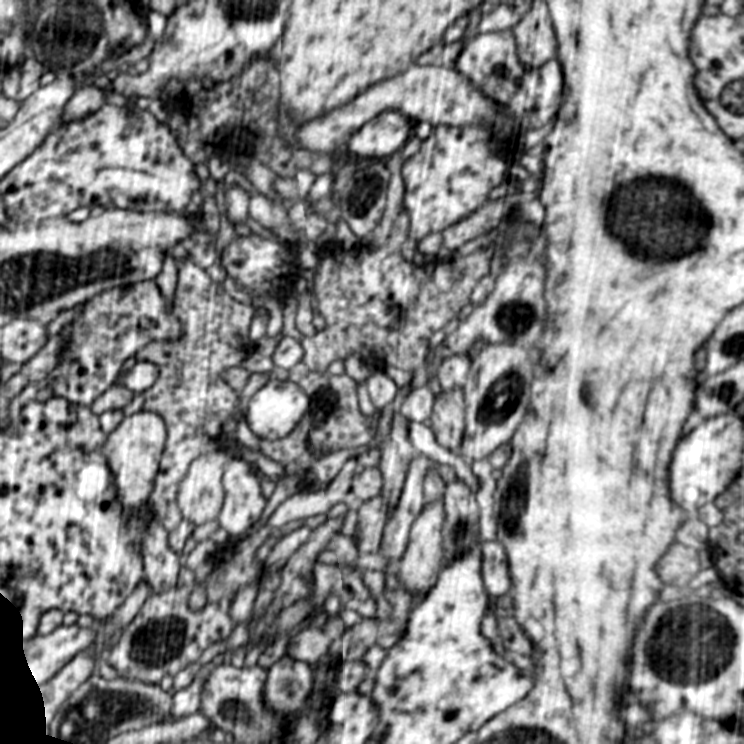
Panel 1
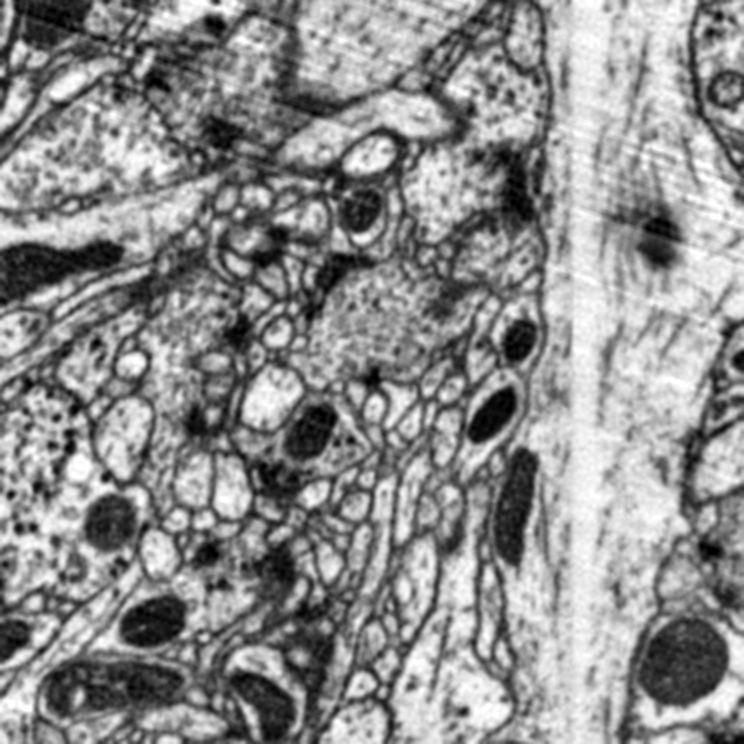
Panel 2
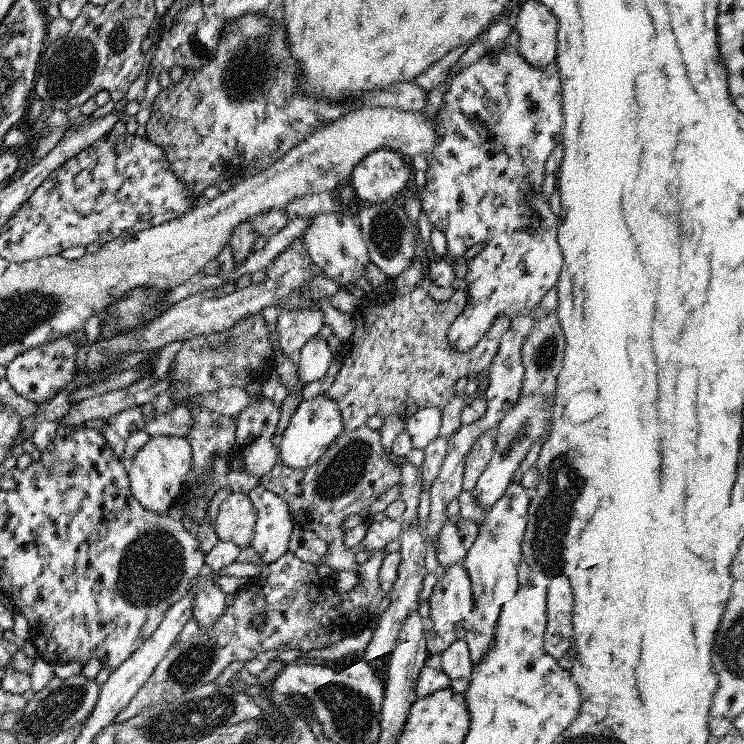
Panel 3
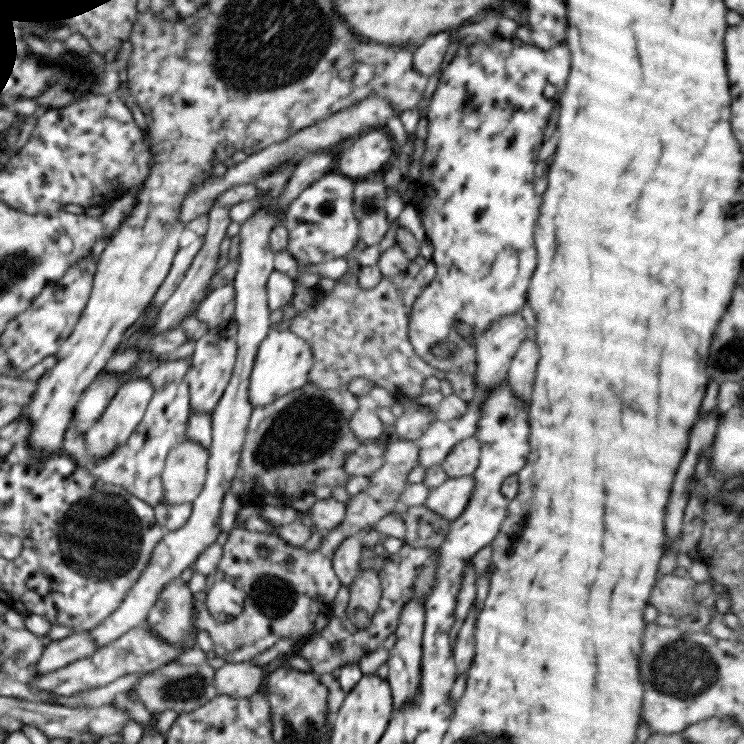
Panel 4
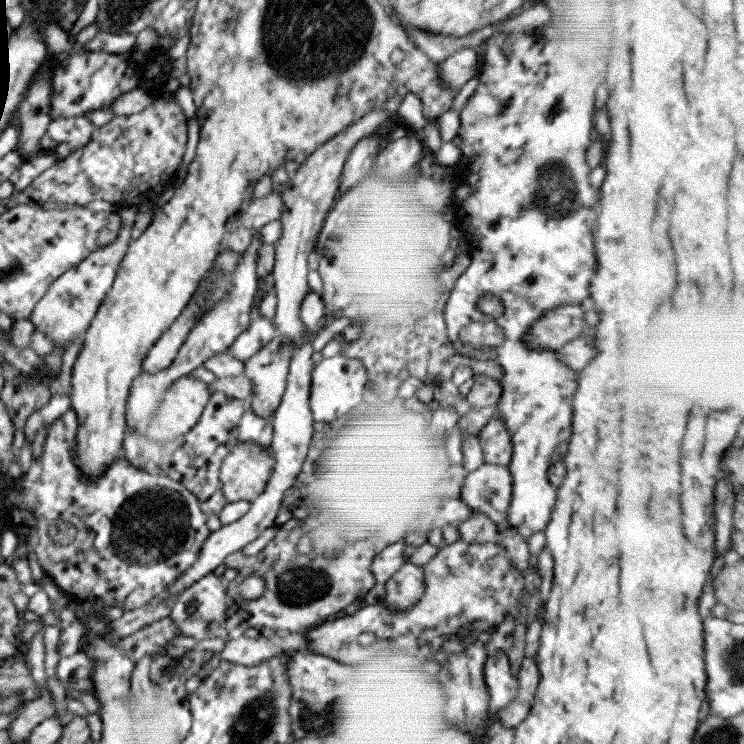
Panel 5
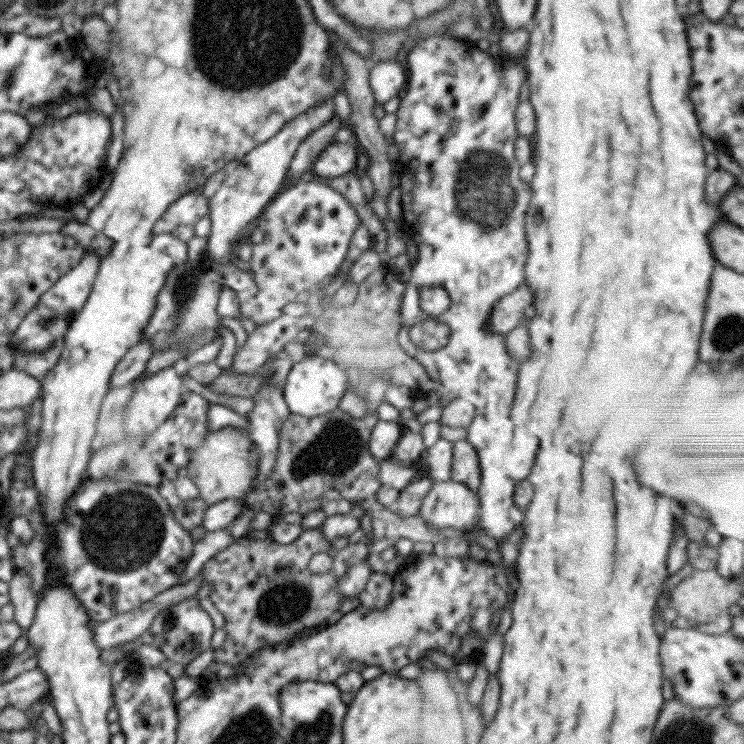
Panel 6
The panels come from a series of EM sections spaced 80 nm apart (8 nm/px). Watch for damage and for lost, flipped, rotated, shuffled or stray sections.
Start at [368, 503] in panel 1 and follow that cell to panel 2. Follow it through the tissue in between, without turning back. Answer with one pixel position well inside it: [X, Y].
[355, 557]

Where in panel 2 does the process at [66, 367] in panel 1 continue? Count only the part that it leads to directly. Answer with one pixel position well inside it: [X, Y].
[88, 366]

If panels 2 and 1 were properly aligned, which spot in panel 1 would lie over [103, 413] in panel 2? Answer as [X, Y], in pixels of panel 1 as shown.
[114, 425]

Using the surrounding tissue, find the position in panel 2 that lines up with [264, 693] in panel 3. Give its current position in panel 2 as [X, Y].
[220, 673]

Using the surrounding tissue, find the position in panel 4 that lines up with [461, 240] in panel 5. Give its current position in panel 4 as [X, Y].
[425, 248]

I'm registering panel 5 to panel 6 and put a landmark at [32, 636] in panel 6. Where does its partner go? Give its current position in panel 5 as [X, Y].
[64, 625]

